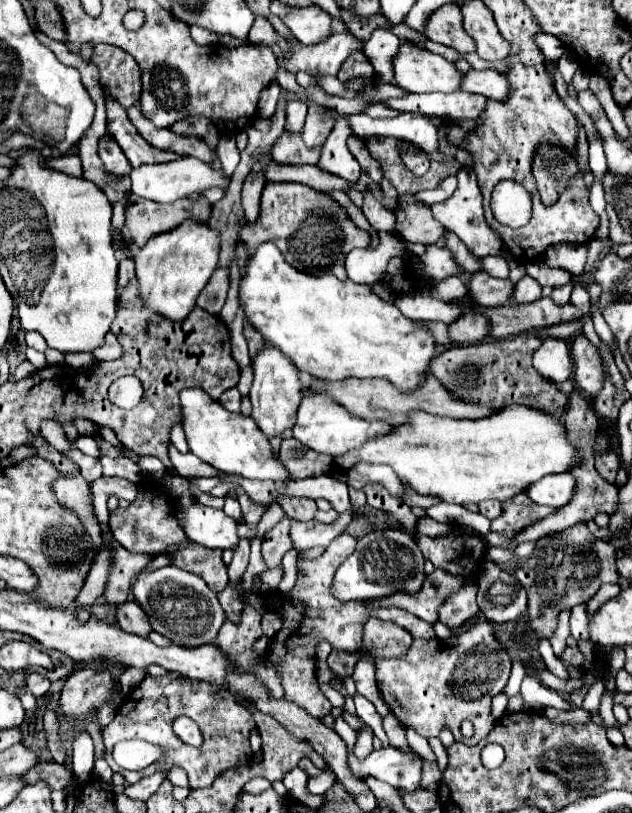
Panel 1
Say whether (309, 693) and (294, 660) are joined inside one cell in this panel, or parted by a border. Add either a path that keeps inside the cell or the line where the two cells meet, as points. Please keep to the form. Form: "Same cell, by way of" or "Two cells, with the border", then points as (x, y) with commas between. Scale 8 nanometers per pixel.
Same cell, by way of (308, 671)

